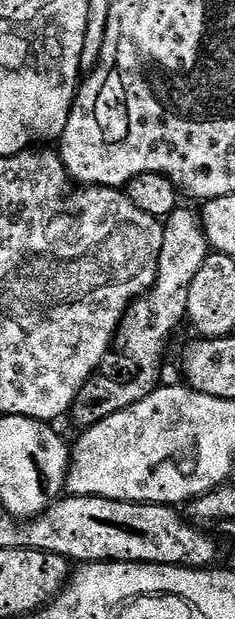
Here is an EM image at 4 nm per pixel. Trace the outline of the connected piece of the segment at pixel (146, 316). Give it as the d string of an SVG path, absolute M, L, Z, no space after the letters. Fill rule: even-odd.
M175 208L166 215L162 237L156 246L154 285L127 306L126 313L118 324L116 342L119 347L122 345L122 354L130 361L130 371L123 376L122 382L118 378L102 378L97 386L94 380L87 381L76 394L80 417L94 420L107 411L130 406L159 385L158 377L162 374L162 353L166 350L166 341L169 340L170 333L177 328L178 321L183 321L190 281L192 276L196 276L200 264L211 250L206 233L202 230L201 217L195 211L193 214L190 210ZM97 398L103 403L94 402Z

